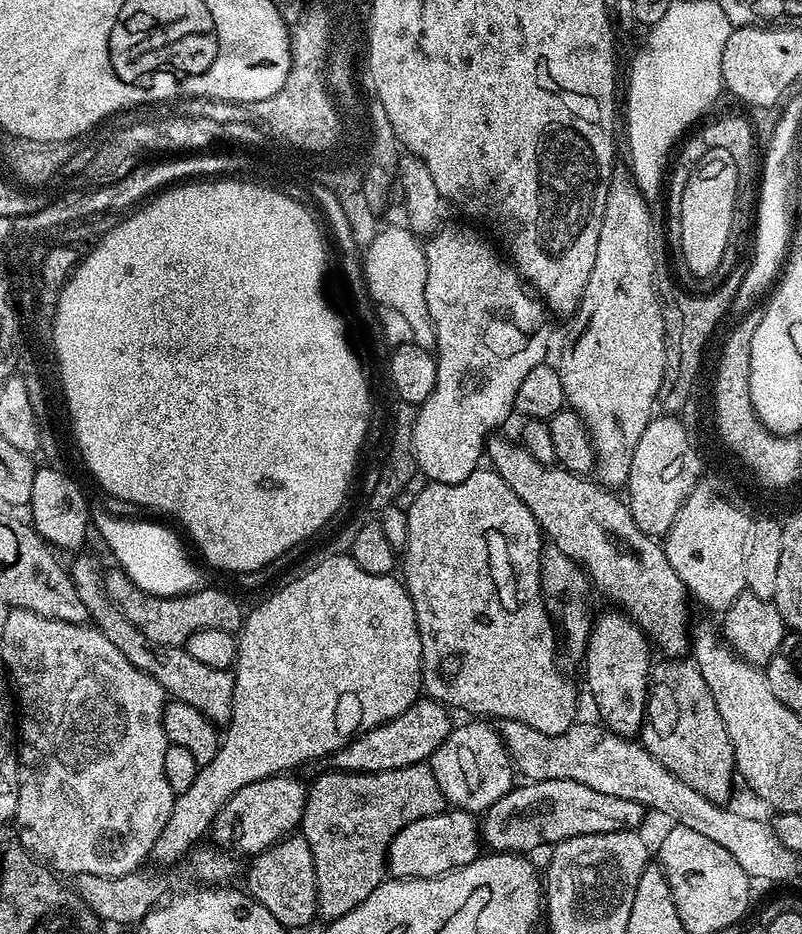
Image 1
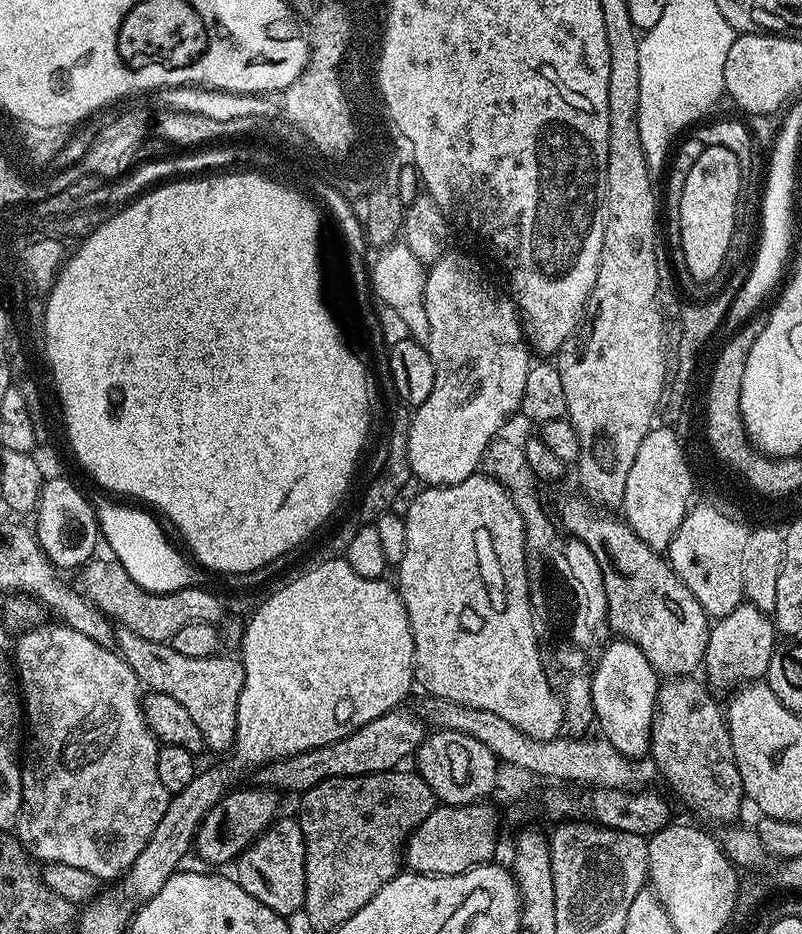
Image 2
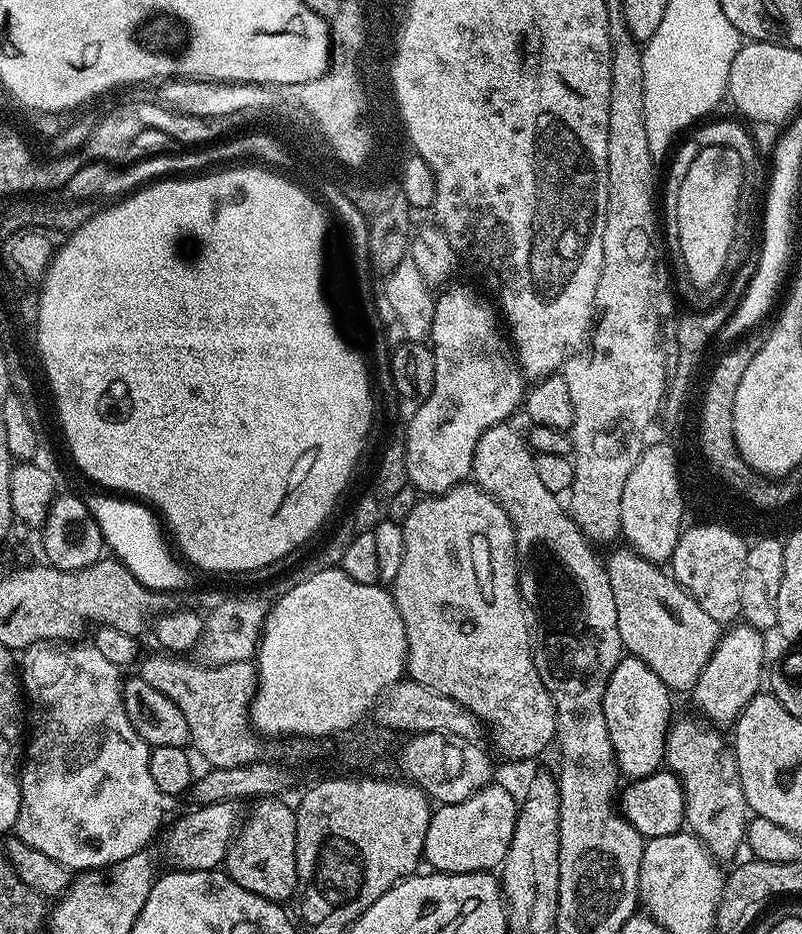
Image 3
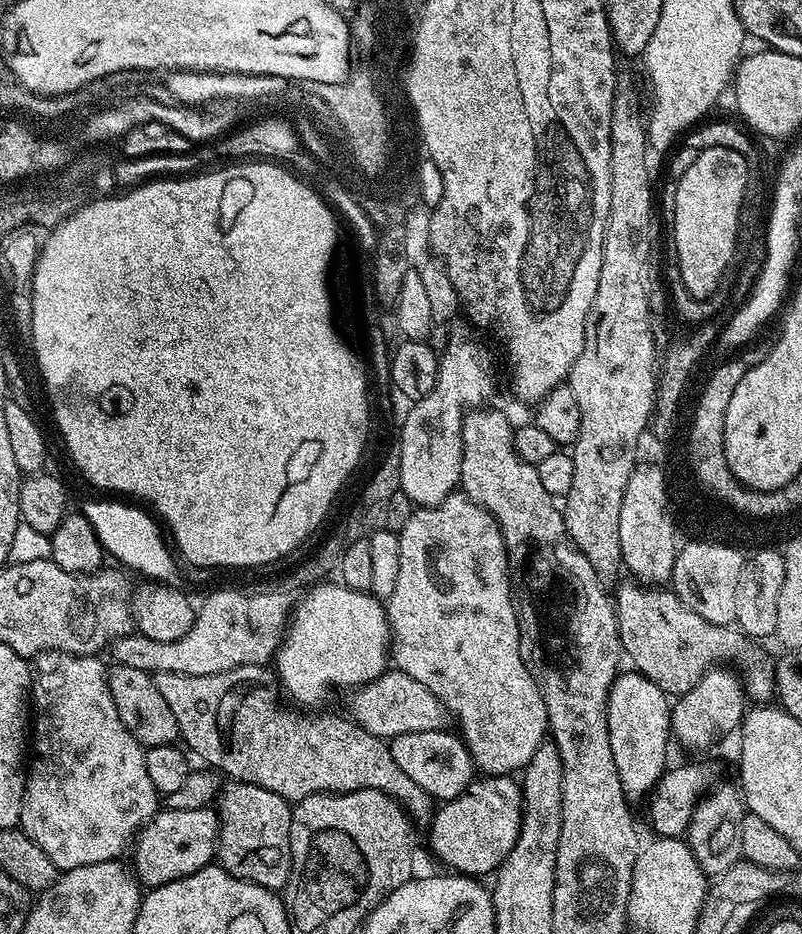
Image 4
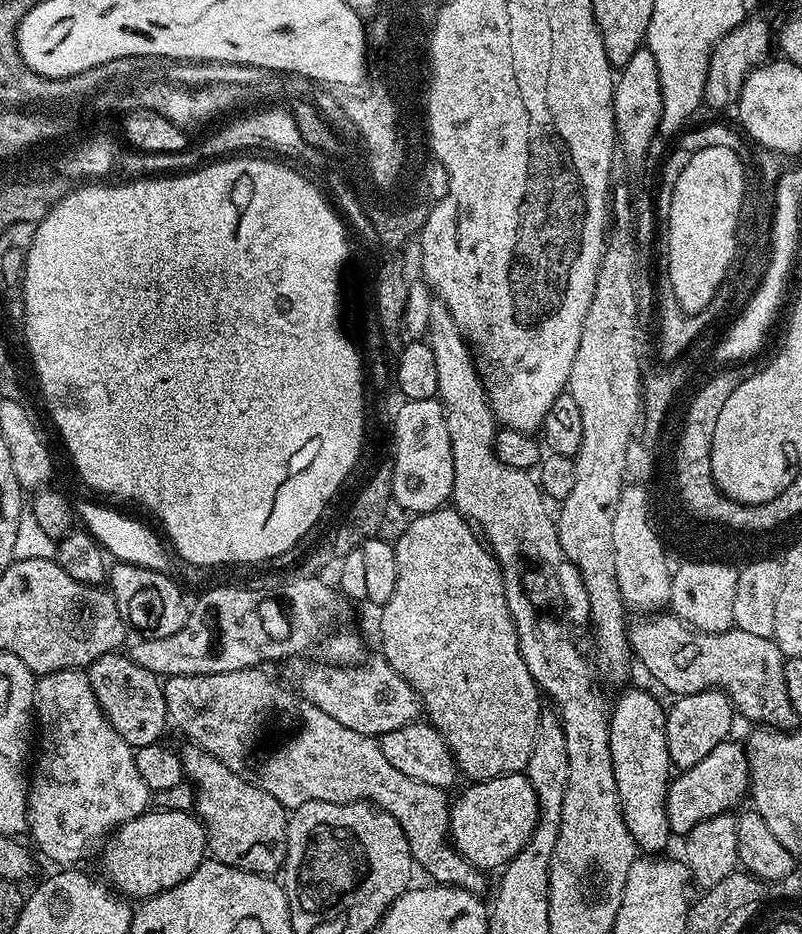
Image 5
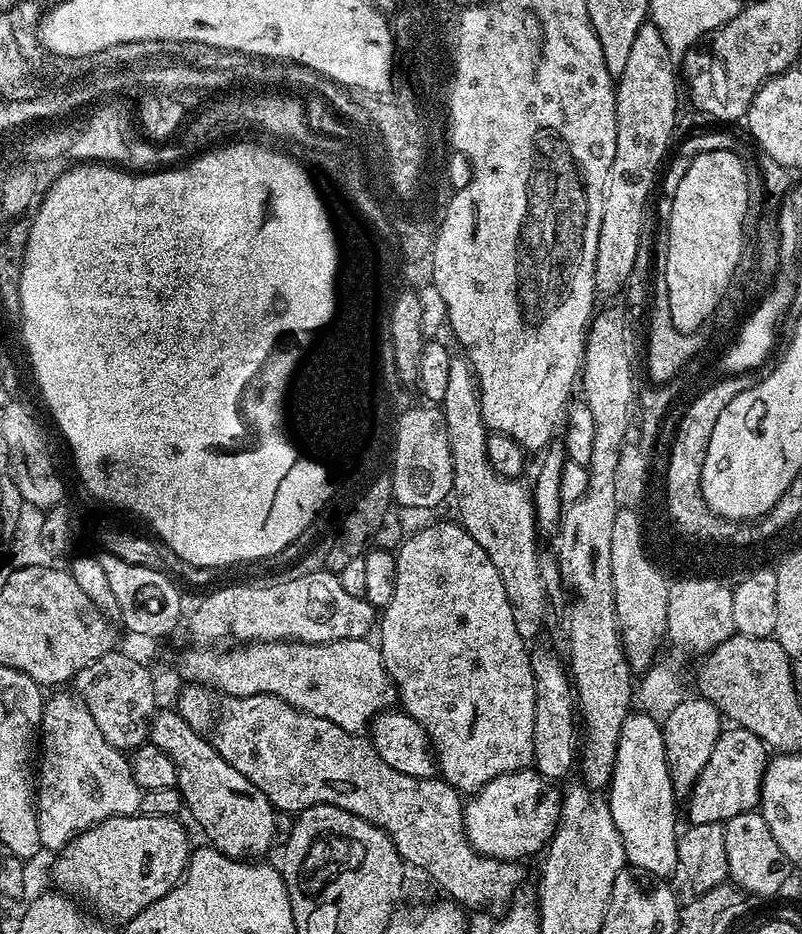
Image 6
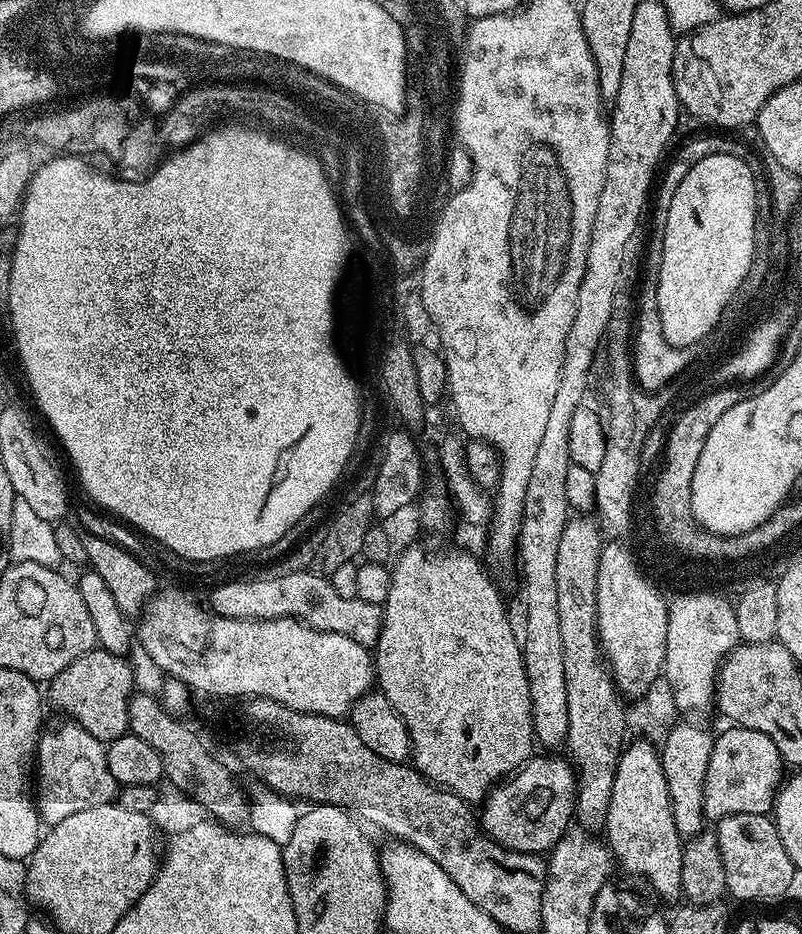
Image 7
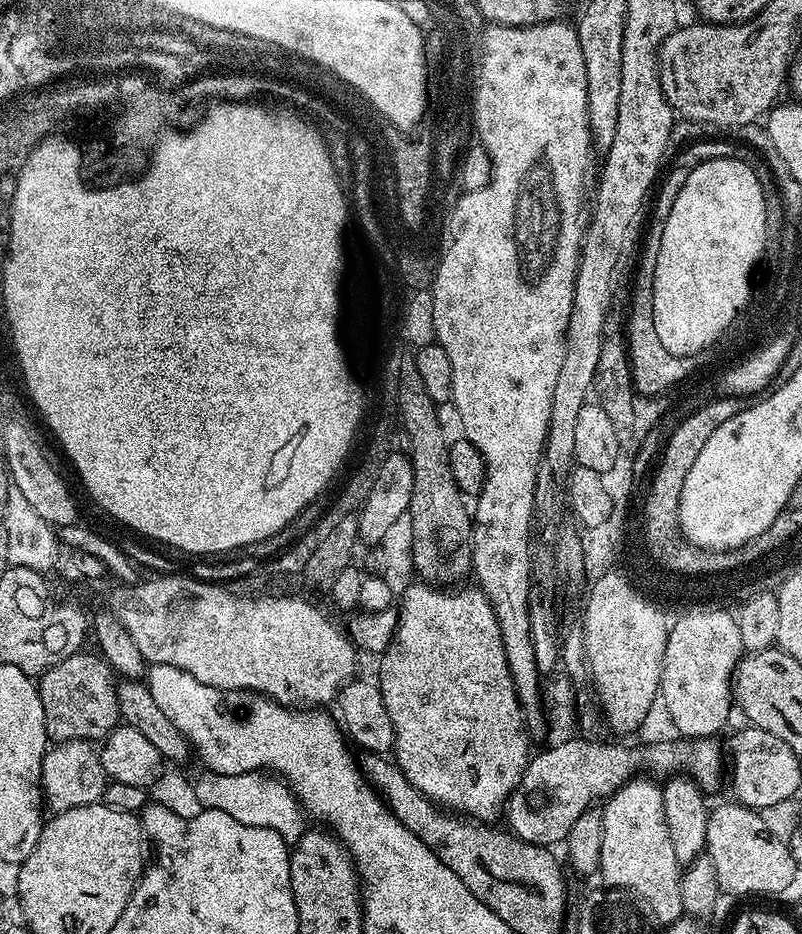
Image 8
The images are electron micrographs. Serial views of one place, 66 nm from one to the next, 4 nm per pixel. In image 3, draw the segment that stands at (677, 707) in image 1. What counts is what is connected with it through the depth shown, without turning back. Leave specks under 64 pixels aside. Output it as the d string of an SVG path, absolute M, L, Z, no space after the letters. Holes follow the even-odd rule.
M692 716L671 721L664 743L664 764L667 771L679 778L684 791L687 831L697 836L717 861L725 862L745 843L750 809L742 790L742 778L738 774L733 745L724 741L720 733L723 731L719 727Z

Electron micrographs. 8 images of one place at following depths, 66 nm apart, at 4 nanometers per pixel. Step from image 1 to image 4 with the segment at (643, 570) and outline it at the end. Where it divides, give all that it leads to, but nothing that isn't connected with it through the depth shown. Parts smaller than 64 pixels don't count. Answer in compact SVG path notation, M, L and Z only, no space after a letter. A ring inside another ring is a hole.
M621 583L614 592L616 621L620 631L620 646L625 657L632 659L631 667L641 672L650 682L657 684L669 697L679 698L694 690L698 682L709 670L717 666L735 666L742 677L744 690L749 701L764 706L768 699L776 696L776 666L773 657L763 652L757 641L747 637L739 628L727 624L711 624L706 622L694 610L690 610L678 598L675 592L664 586L641 586L639 583Z

